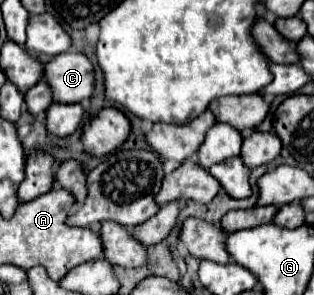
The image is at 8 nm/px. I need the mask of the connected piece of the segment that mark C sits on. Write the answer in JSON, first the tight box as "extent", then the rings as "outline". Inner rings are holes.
{"extent":[44,52,94,104],"outline":[[[64,52],[64,54],[54,56],[50,62],[46,62],[44,80],[52,90],[54,102],[60,102],[60,104],[74,104],[74,102],[88,100],[94,92],[94,68],[90,60],[78,52]]]}

